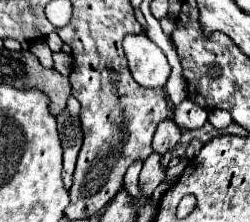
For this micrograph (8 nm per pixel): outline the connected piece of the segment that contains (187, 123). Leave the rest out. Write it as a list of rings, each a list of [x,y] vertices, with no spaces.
[[[184,100],[182,104],[174,106],[176,110],[176,122],[182,130],[196,130],[196,128],[202,128],[206,122],[208,122],[208,112],[198,108],[196,104]]]

